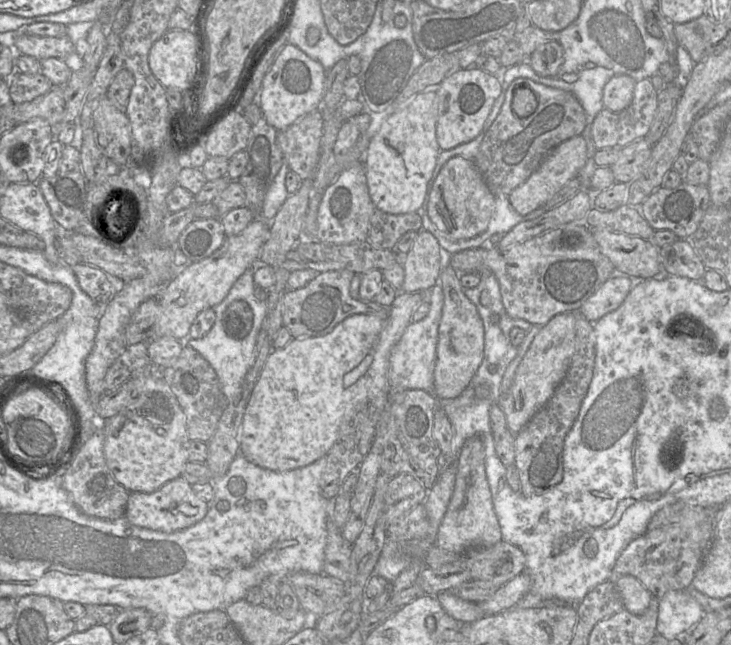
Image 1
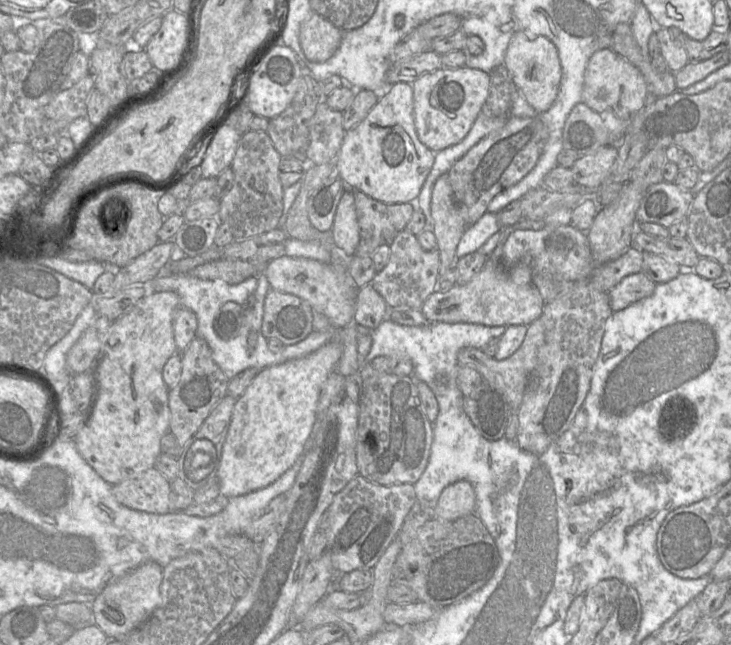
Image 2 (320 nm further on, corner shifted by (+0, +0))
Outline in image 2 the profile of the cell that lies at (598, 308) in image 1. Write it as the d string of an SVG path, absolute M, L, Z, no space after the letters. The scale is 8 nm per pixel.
M642 271L624 277L609 292L609 303L613 312L625 309L629 305L651 296L656 283Z

